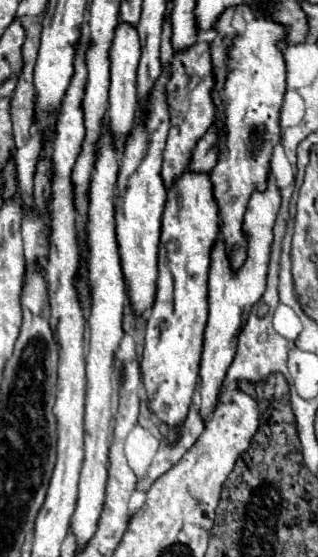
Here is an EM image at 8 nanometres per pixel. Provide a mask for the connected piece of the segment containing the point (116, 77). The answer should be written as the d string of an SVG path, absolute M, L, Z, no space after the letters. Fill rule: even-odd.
M118 23L114 29L114 39L110 47L110 99L108 99L108 113L110 113L110 129L114 129L114 137L126 139L130 129L136 121L138 111L138 91L136 91L136 69L140 61L140 41L136 27L130 23Z

